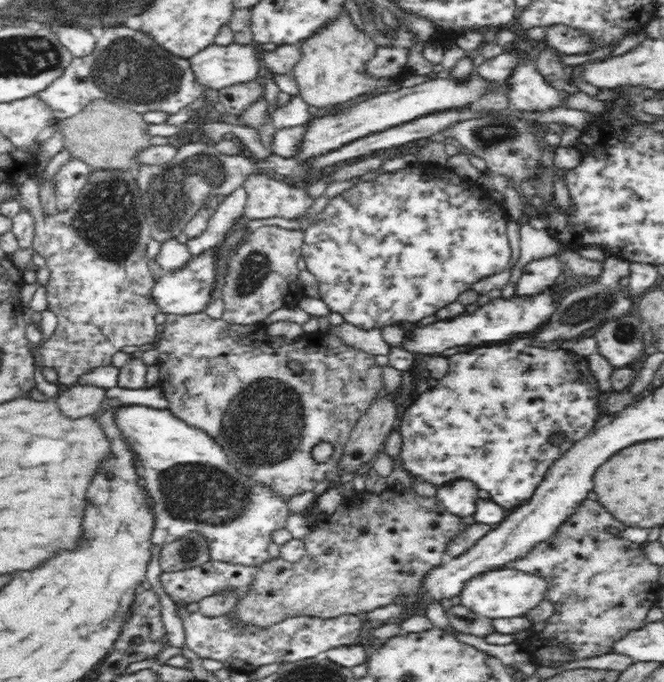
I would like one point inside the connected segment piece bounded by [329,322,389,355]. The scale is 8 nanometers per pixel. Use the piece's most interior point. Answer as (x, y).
(371, 340)

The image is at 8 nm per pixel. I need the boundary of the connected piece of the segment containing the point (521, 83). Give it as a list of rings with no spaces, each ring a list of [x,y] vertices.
[[[533,60],[522,64],[508,81],[510,81],[508,98],[511,107],[518,109],[520,114],[538,116],[546,110],[552,112],[570,106],[569,92],[549,85]]]

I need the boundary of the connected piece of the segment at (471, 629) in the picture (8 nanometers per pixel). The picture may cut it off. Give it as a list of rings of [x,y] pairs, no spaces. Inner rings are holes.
[[[452,606],[448,611],[448,619],[459,633],[466,636],[484,640],[492,634],[498,634],[492,625],[493,620],[491,618],[482,616],[465,606]]]

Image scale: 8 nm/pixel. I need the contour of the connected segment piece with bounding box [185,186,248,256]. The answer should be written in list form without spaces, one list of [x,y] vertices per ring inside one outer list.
[[[241,186],[230,193],[228,202],[222,204],[220,212],[210,222],[210,230],[206,234],[202,234],[200,238],[189,238],[185,243],[189,254],[197,256],[202,252],[208,252],[210,248],[214,248],[214,245],[223,239],[229,226],[244,212],[246,202],[248,202],[248,189],[246,187]]]

